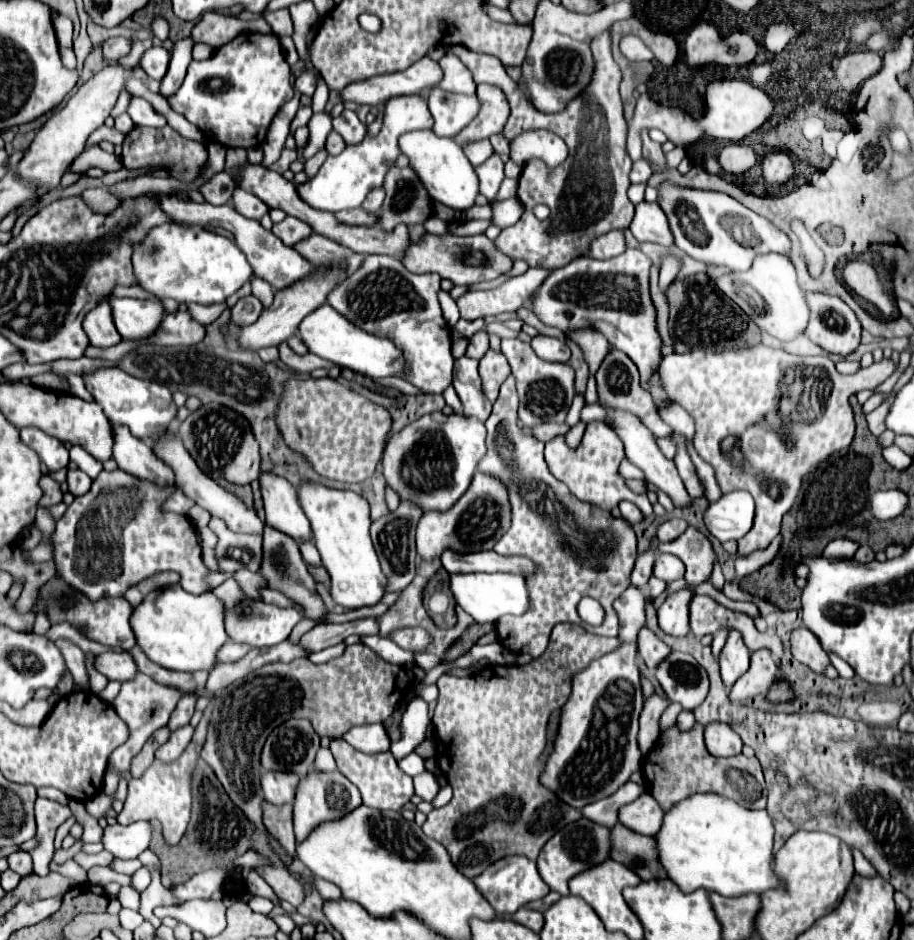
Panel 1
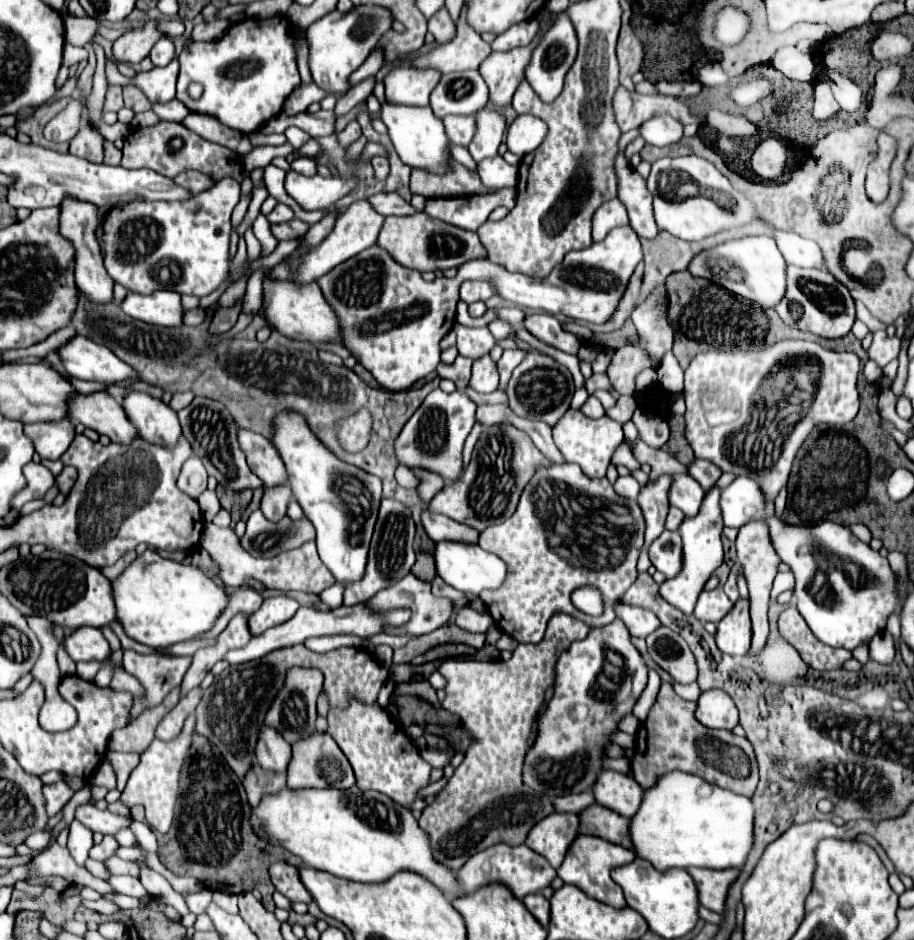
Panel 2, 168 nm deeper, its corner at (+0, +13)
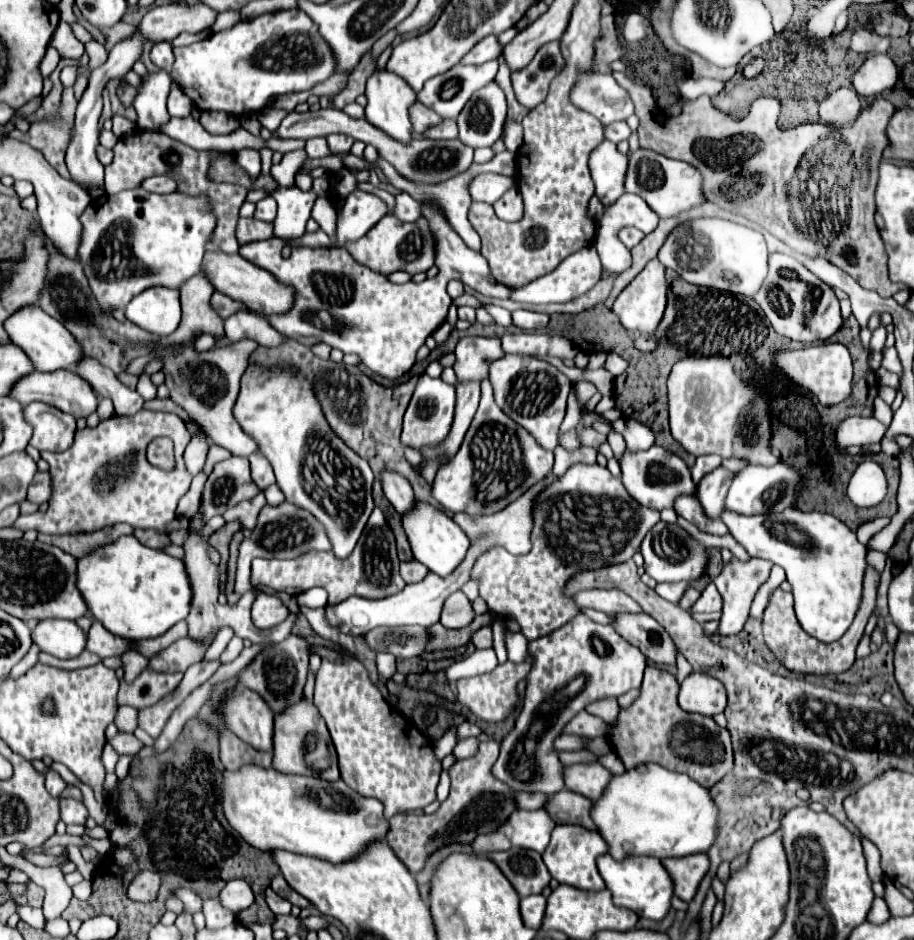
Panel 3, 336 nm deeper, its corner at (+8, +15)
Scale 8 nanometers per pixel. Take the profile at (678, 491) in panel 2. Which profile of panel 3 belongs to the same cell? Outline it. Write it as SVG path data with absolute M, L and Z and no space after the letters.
M679 496L675 500L675 512L683 516L687 522L695 524L701 532L717 534L717 536L723 536L729 532L723 522L707 520L707 516L703 516L703 508L699 508L699 500L695 500L695 496Z

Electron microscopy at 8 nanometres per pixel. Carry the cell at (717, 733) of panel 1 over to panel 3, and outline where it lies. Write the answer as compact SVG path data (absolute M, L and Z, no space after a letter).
M691 672L679 690L679 706L687 712L699 712L703 716L715 716L725 710L727 696L719 680L703 674Z

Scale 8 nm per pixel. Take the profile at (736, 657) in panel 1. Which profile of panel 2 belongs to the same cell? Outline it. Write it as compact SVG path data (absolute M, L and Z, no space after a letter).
M737 600L735 608L717 624L715 640L719 650L733 658L741 658L747 654L751 644L749 600Z

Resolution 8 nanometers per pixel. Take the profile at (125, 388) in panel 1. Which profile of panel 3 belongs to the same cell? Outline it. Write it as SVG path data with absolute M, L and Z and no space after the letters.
M37 304L19 308L19 312L15 312L15 316L11 316L7 324L3 326L7 328L7 334L11 336L11 342L17 344L33 360L31 364L35 364L35 370L45 370L45 372L53 372L61 368L73 370L75 364L83 358L83 348L77 344L71 332L59 320L43 312L43 308Z

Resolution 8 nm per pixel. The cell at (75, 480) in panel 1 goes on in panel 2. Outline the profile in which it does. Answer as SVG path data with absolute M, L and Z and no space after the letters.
M65 466L63 472L57 476L57 484L59 484L59 490L63 494L67 494L71 490L71 486L75 484L75 478L77 478L77 470L73 466Z

